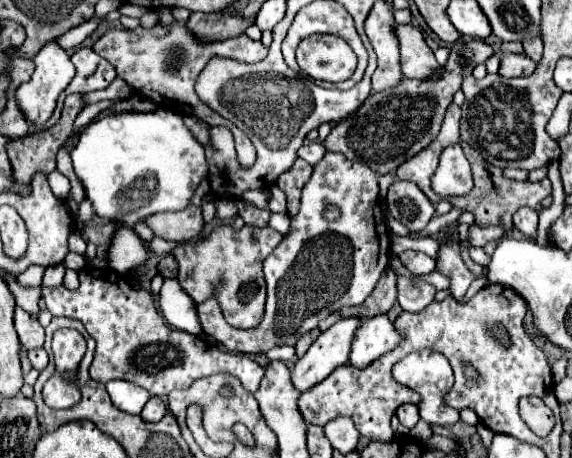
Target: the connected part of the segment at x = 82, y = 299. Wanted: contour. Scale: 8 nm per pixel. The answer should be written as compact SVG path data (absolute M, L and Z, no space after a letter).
M84 267L80 271L80 287L76 291L70 291L64 285L44 287L42 299L52 315L84 323L88 335L96 341L90 377L98 383L122 379L144 387L150 395L166 397L174 389L188 389L194 379L222 371L236 375L252 393L264 377L264 369L248 355L222 351L200 337L172 329L156 309L152 295L146 289L132 289L126 277L112 269Z

